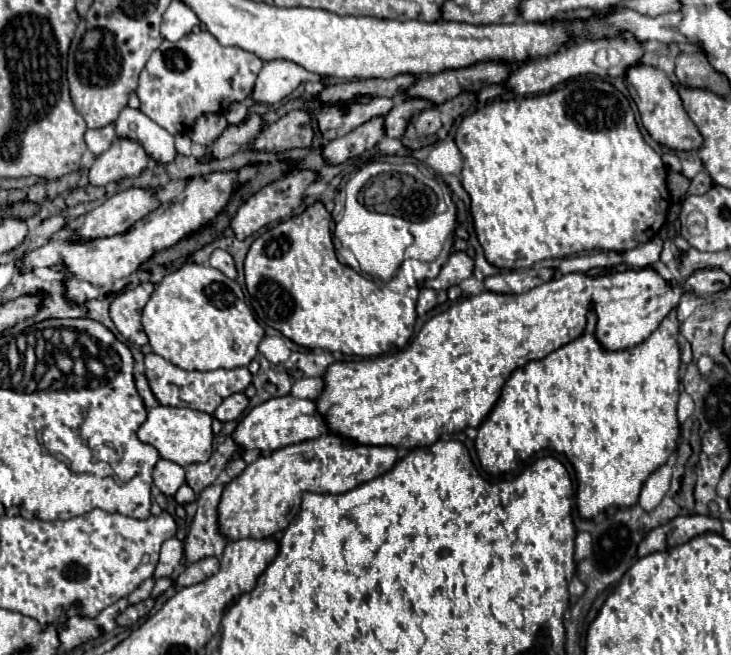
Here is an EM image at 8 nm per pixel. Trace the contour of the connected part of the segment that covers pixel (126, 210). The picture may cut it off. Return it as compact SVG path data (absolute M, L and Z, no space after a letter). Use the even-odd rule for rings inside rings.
M128 188L86 214L84 224L72 232L72 240L92 240L126 232L134 222L160 206L156 188Z

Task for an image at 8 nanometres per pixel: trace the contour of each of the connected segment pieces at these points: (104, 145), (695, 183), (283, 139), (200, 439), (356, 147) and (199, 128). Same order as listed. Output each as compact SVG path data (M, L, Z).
M114 124L112 126L104 126L104 128L98 128L98 130L86 130L86 146L92 154L102 154L110 148L110 144L114 142L116 138L116 132L114 132Z
M702 170L702 172L698 172L696 178L692 180L692 184L690 184L690 188L688 188L686 195L706 194L706 192L712 188L712 184L714 184L714 182L712 182L710 174L708 174L706 170Z
M292 110L278 122L260 132L254 150L286 152L290 148L310 148L314 138L314 120L308 110Z
M154 406L154 408L148 408L148 418L140 426L138 438L146 444L152 444L162 458L172 460L180 466L206 462L212 454L212 416L192 408Z
M384 116L370 118L364 126L358 126L350 134L330 140L324 146L324 158L328 164L342 164L348 158L360 156L364 150L374 148L384 138Z
M202 114L196 124L190 128L190 138L192 142L196 144L202 144L202 146L210 146L222 132L224 128L228 126L224 114Z

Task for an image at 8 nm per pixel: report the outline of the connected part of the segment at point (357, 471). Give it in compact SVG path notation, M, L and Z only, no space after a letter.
M332 432L284 446L270 456L258 456L256 462L224 486L220 498L220 532L228 540L278 536L286 530L288 522L292 522L296 510L300 510L304 492L344 494L358 484L388 472L396 460L396 450L390 446L348 444Z

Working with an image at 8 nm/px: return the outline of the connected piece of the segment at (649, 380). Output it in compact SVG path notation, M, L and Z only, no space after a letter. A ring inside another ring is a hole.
M590 310L580 338L560 346L542 360L516 368L510 374L498 402L478 428L476 452L482 468L492 476L518 476L522 464L530 456L548 448L558 454L566 454L574 466L578 480L576 506L582 518L596 518L612 506L634 506L646 478L666 464L668 456L676 450L676 438L680 432L676 418L680 394L678 330L680 322L676 318L676 310L670 310L658 330L654 330L642 344L626 350L606 350L596 340L596 314Z

